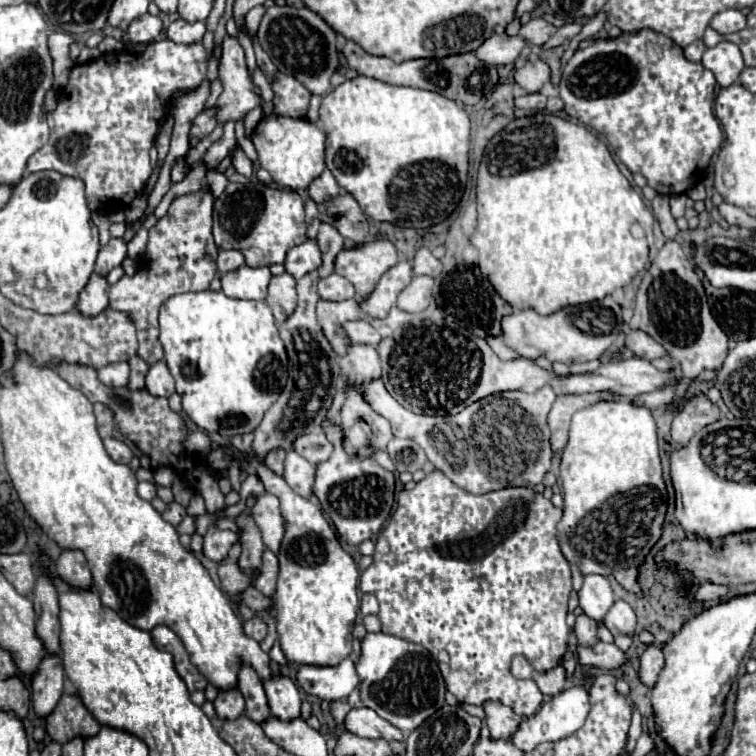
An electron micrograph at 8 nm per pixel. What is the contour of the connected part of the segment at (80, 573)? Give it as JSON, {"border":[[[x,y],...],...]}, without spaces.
{"border":[[[64,550],[56,562],[56,572],[60,580],[72,588],[78,588],[78,590],[92,588],[92,574],[80,550]]]}

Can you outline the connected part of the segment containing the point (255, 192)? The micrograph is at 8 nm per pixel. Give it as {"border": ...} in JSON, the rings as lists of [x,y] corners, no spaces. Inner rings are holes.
{"border":[[[230,182],[214,202],[212,236],[218,248],[244,252],[250,268],[284,264],[288,250],[308,240],[304,202],[294,190],[278,190],[260,182]]]}

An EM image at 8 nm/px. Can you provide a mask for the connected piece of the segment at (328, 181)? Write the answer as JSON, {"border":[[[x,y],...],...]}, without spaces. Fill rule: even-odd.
{"border":[[[328,168],[316,176],[316,180],[312,180],[312,184],[308,186],[308,194],[314,202],[322,204],[324,200],[332,200],[332,196],[338,196],[342,190],[338,186],[338,182],[334,180],[332,172],[328,172]]]}

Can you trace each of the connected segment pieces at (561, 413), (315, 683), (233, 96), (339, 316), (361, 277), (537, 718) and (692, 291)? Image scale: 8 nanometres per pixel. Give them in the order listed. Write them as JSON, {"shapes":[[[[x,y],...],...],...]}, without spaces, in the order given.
{"shapes":[[[[594,392],[594,394],[568,394],[568,396],[556,398],[548,414],[548,426],[552,432],[550,444],[554,454],[560,454],[568,442],[568,426],[570,426],[572,414],[600,400],[620,400],[620,396],[612,396],[612,392]]],[[[346,658],[338,666],[300,666],[298,682],[308,694],[334,702],[344,700],[358,686],[360,680],[352,658]]],[[[226,36],[222,42],[218,78],[222,82],[222,94],[216,102],[218,124],[226,124],[228,120],[240,120],[252,108],[262,104],[260,94],[254,92],[256,86],[250,78],[244,50],[240,42],[232,36]]],[[[356,298],[352,300],[344,300],[344,302],[326,302],[326,300],[318,300],[318,322],[324,330],[324,336],[328,338],[328,342],[332,344],[334,352],[338,356],[344,356],[346,348],[350,346],[350,340],[344,336],[344,322],[350,320],[362,320],[364,312],[358,304]]],[[[390,240],[364,242],[356,248],[342,250],[336,256],[336,274],[350,280],[358,298],[366,298],[376,288],[386,270],[398,262],[398,252]]],[[[582,684],[582,686],[572,686],[568,690],[562,690],[560,694],[548,698],[534,716],[524,718],[524,722],[520,724],[520,728],[514,734],[512,744],[516,744],[524,752],[530,752],[542,742],[558,742],[558,740],[574,734],[584,724],[588,712],[590,712],[590,690],[588,690],[588,686]]],[[[668,240],[658,250],[646,276],[642,278],[630,328],[640,328],[650,334],[666,348],[668,356],[678,362],[682,370],[682,380],[678,384],[676,398],[680,398],[688,390],[688,386],[702,370],[718,370],[728,354],[728,338],[712,318],[704,286],[696,272],[688,266],[688,254],[684,246],[676,240]]]]}

